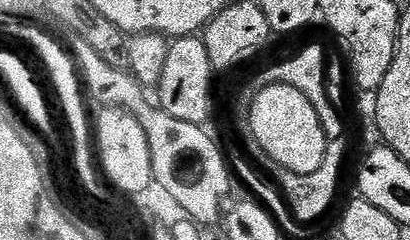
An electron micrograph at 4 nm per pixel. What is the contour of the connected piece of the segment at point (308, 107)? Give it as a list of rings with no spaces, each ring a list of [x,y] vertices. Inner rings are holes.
[[[274,85],[262,90],[254,99],[248,123],[266,155],[274,159],[274,163],[286,167],[286,171],[294,171],[294,175],[318,171],[322,159],[330,156],[330,142],[313,103],[294,87]]]

